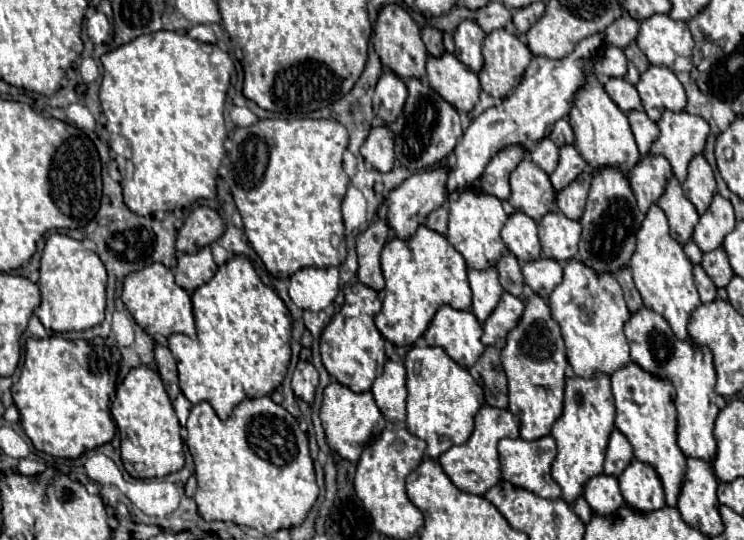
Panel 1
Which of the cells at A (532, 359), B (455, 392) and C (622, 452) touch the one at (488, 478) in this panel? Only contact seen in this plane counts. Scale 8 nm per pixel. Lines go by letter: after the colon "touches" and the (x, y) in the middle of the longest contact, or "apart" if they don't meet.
A: touches (518, 419)
B: touches (468, 438)
C: apart

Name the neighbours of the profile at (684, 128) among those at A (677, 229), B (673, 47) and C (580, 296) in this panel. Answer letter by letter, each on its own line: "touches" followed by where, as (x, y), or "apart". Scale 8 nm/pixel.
A: touches (676, 178)
B: apart
C: apart

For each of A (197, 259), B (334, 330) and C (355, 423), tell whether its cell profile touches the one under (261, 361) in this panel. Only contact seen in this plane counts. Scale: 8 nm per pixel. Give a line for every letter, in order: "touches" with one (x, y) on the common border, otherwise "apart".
A: touches (206, 282)
B: apart
C: apart

